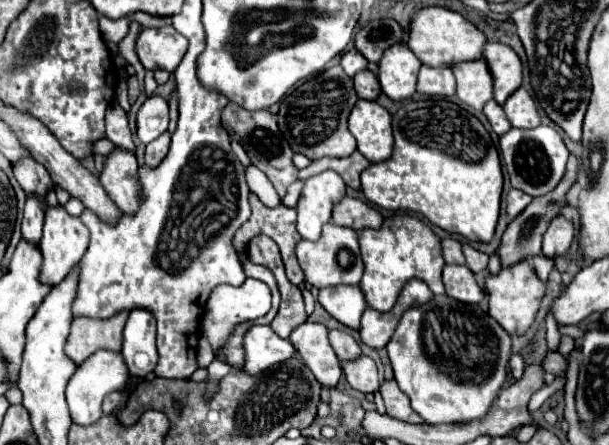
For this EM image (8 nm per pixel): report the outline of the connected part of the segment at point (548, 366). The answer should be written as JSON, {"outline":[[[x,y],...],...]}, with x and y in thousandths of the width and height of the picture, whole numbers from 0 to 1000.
{"outline":[[[900,789],[900,793],[893,798],[893,807],[890,807],[890,825],[893,825],[893,834],[916,843],[916,838],[929,825],[929,807],[926,807],[920,793]]]}

